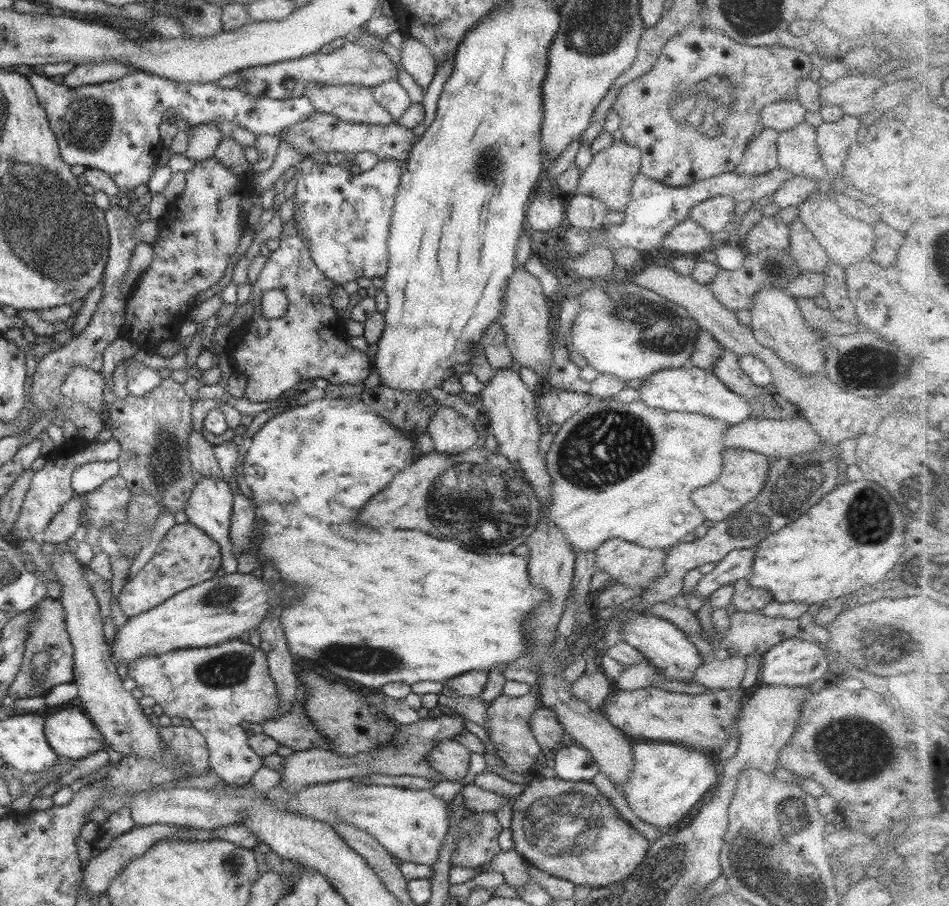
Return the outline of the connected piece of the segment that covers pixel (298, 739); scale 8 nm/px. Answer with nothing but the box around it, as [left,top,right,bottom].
[263,701,329,751]

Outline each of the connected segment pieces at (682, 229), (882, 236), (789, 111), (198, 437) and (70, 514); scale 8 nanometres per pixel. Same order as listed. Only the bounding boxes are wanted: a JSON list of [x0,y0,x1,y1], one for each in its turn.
[[662,218,715,255],[860,220,903,266],[760,101,807,132],[187,429,223,479],[43,494,83,544]]

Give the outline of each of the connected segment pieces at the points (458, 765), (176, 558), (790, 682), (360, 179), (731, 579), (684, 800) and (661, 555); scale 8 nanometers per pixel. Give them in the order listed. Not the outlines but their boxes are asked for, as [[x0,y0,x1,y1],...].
[[427,739,470,782],[118,522,222,618],[761,637,831,687],[293,157,407,285],[692,548,756,599],[620,742,720,828],[594,538,667,591]]

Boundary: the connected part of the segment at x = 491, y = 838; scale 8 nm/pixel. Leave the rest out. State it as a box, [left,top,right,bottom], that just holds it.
[451,812,503,868]

